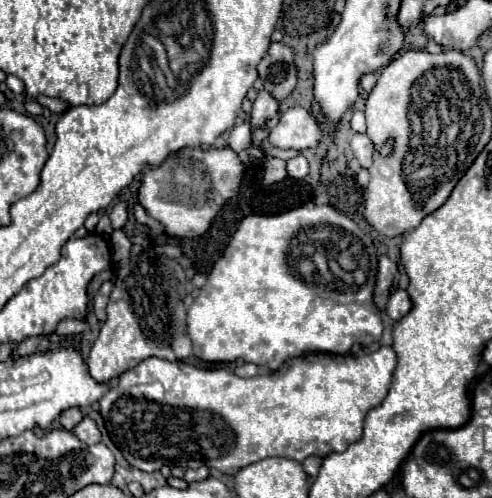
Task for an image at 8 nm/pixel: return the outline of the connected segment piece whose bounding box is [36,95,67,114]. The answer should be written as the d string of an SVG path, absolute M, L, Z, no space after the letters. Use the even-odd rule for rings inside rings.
M40 95L36 101L41 106L48 108L52 113L60 114L67 109L67 104L58 98L50 98Z

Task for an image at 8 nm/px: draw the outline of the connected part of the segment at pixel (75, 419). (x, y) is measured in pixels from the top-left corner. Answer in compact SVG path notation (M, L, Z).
M68 408L68 410L64 410L64 412L60 414L58 420L60 420L62 428L66 428L66 430L74 430L74 426L82 420L82 414L80 414L78 408Z

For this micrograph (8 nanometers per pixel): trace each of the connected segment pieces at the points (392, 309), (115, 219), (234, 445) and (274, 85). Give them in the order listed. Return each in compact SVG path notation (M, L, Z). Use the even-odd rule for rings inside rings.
M394 290L394 294L390 294L390 300L386 304L386 312L392 320L400 320L404 318L404 314L408 314L408 310L412 310L412 298L408 296L406 290Z
M116 204L110 212L110 222L112 222L112 228L122 228L126 224L126 218L128 218L128 212L126 212L126 206L124 204Z
M382 346L366 356L298 356L288 360L280 370L276 370L276 374L254 378L240 378L226 368L200 370L186 362L146 358L136 368L124 372L112 384L112 390L100 398L100 414L114 444L122 450L128 464L138 470L152 472L160 470L162 464L182 466L184 470L200 468L204 460L204 464L224 474L236 474L240 468L270 456L302 462L312 454L324 458L334 452L344 452L360 438L368 410L378 406L388 394L394 368L396 352L392 346ZM156 382L162 386L162 394L142 394L146 386Z
M272 42L258 64L258 76L264 82L264 88L282 102L296 86L296 66L292 50L282 42Z

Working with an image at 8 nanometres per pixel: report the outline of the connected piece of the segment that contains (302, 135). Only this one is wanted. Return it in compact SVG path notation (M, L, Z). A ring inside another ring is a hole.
M294 106L280 114L280 122L272 128L268 142L276 148L306 150L318 146L322 130L308 108Z

